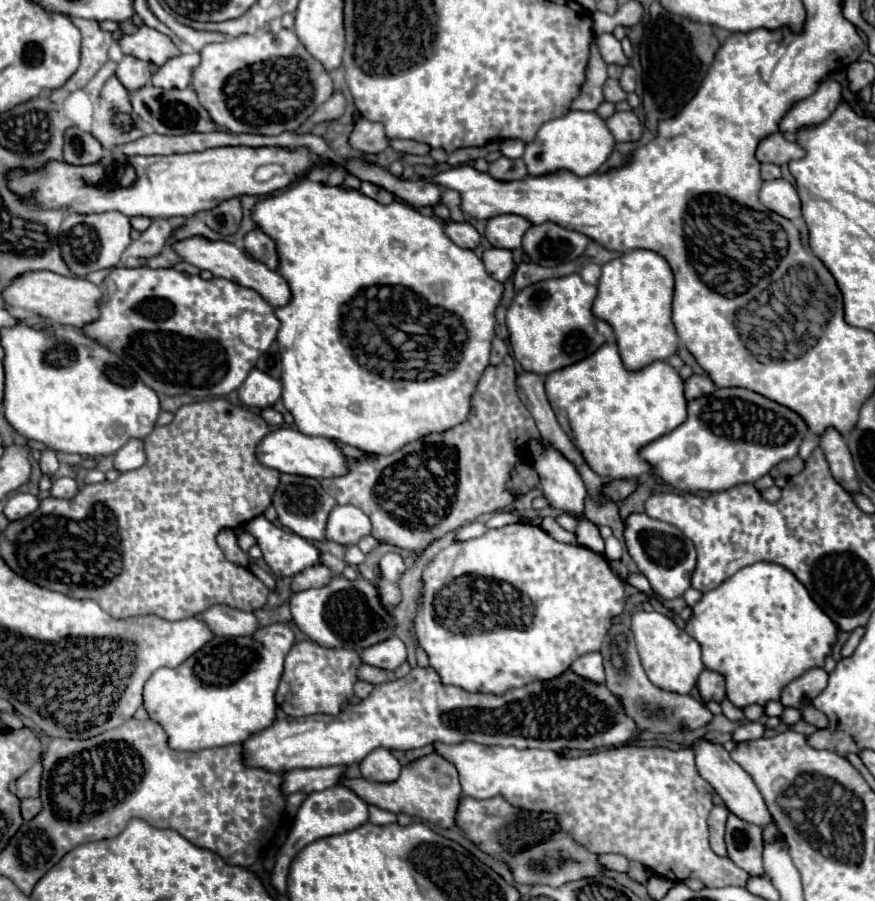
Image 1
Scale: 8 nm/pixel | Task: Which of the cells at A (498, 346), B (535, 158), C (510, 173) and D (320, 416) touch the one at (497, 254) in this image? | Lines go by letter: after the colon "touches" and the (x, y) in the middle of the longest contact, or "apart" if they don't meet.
A: apart
B: apart
C: apart
D: touches (489, 273)

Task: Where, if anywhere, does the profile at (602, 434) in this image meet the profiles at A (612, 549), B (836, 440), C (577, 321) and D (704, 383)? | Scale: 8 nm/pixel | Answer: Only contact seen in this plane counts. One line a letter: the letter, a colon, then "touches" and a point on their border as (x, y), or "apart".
A: apart
B: apart
C: touches (580, 360)
D: touches (683, 392)

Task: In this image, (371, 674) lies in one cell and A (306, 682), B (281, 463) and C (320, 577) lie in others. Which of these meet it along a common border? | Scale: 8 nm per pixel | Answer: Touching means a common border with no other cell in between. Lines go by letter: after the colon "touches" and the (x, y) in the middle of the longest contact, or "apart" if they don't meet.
A: touches (357, 671)
B: apart
C: apart

